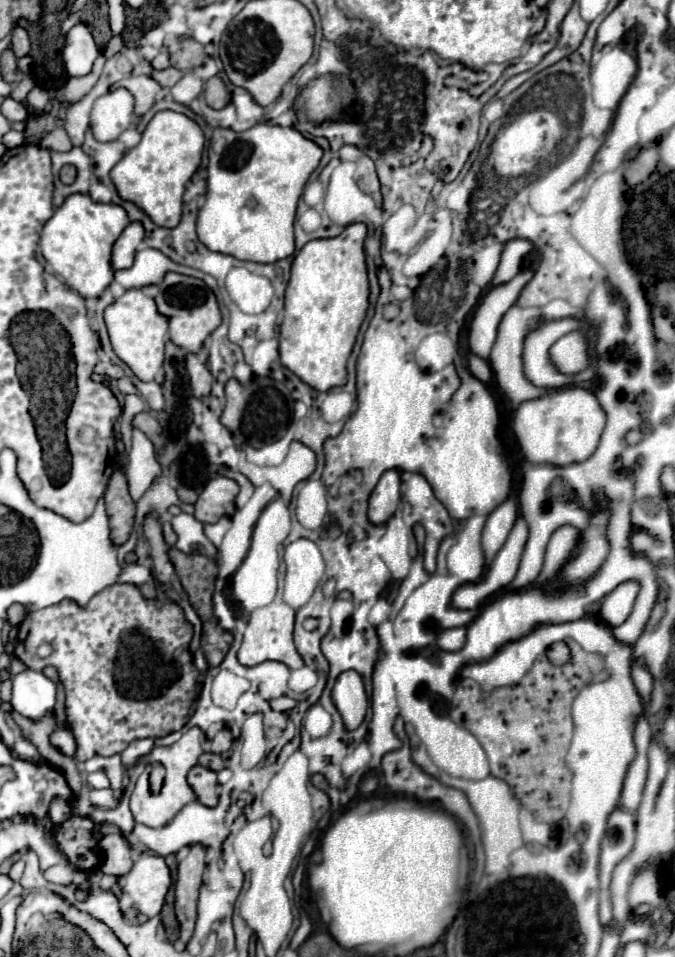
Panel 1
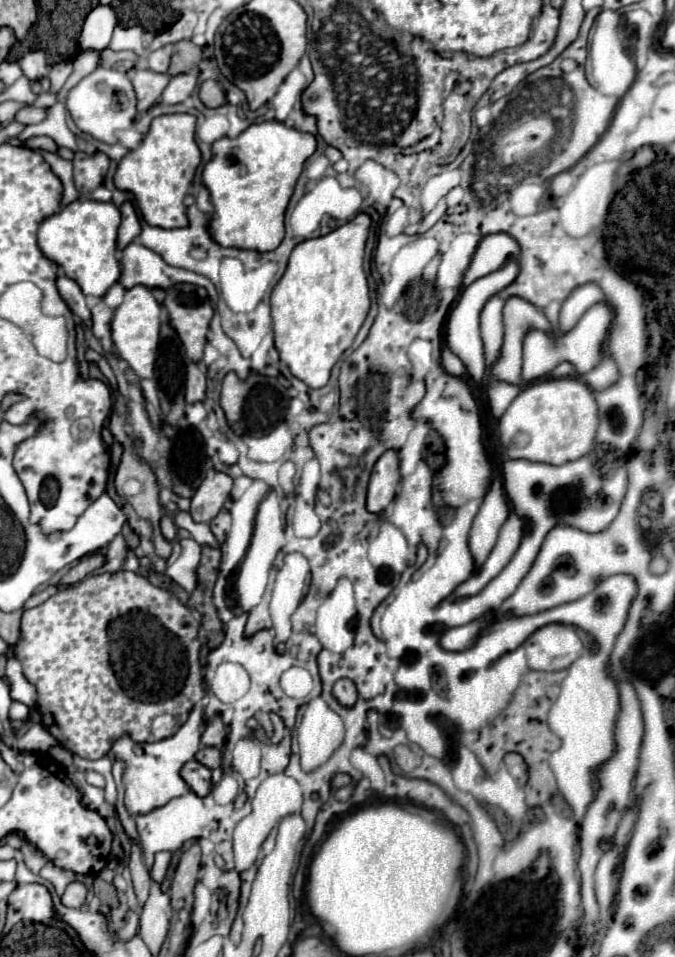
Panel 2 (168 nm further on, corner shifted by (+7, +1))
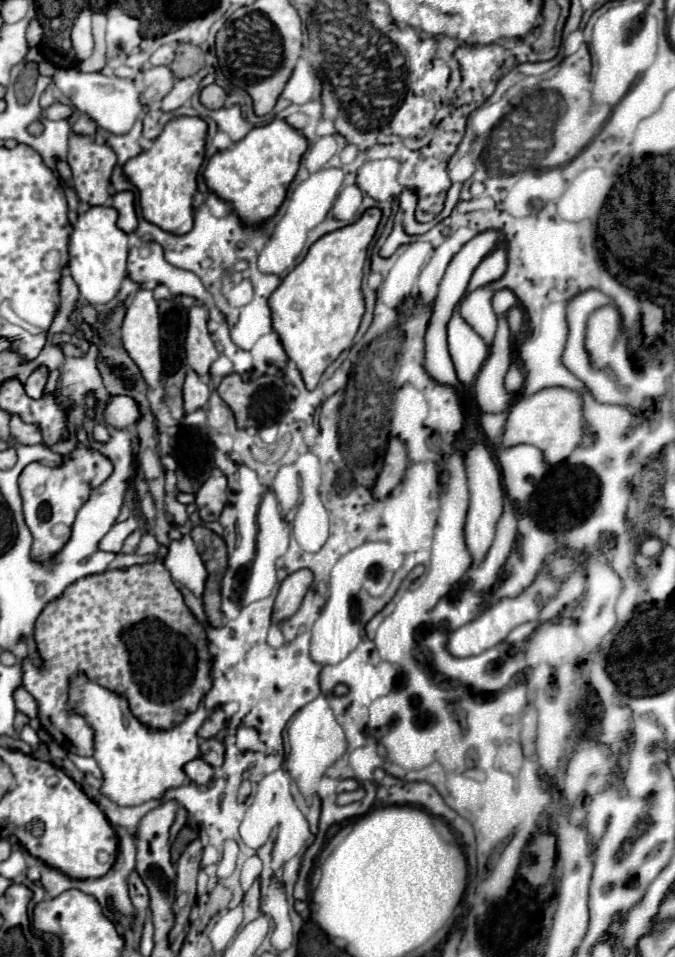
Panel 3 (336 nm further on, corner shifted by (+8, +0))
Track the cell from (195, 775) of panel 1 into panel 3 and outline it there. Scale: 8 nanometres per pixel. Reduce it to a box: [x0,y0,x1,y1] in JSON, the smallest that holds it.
[184,758,214,784]

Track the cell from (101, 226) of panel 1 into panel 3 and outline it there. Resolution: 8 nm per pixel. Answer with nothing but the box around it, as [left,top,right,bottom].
[68,206,128,304]

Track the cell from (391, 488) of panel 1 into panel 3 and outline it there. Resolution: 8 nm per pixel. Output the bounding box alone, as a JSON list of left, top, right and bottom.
[374,438,408,498]

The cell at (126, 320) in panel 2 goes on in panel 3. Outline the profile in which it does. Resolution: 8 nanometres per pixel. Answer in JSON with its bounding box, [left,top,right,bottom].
[120,288,162,388]

